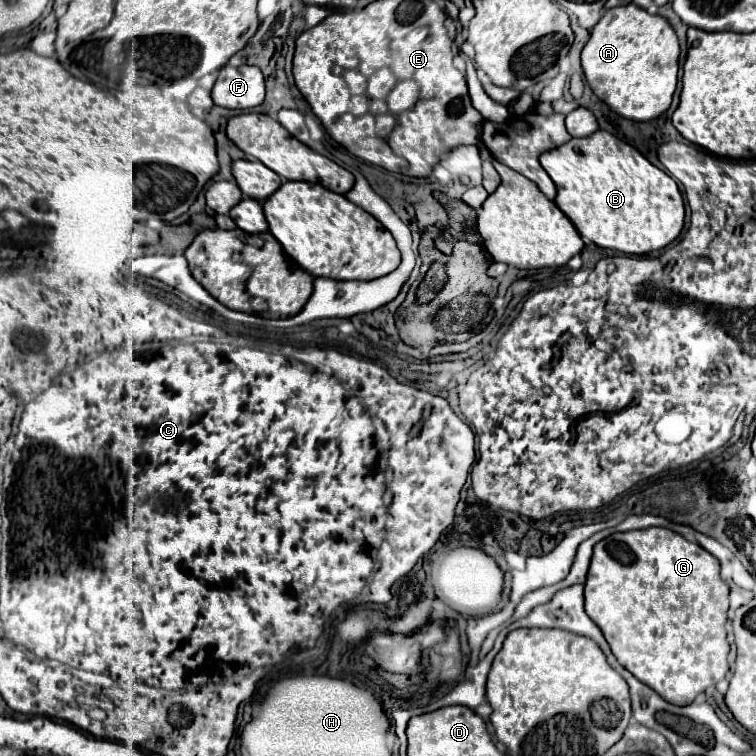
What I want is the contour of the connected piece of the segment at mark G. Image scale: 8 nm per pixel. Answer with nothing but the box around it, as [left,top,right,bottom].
[584,527,730,703]

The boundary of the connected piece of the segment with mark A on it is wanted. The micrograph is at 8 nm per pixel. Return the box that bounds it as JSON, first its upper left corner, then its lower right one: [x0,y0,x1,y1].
[582,5,680,121]

